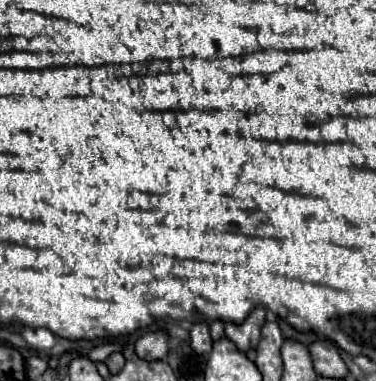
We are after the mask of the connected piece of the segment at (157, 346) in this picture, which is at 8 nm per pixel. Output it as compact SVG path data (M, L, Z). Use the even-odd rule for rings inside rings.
M148 332L134 344L136 356L146 358L148 362L164 360L168 354L168 336L164 332Z

